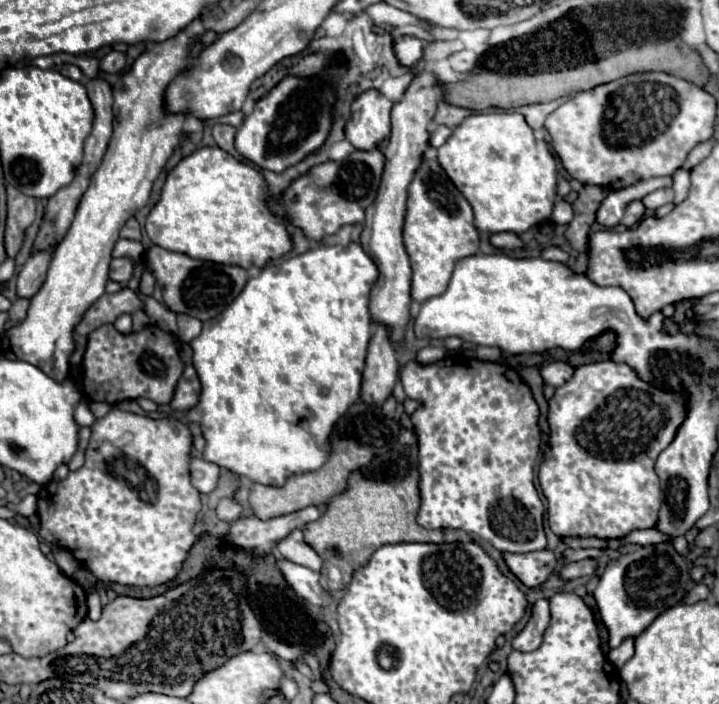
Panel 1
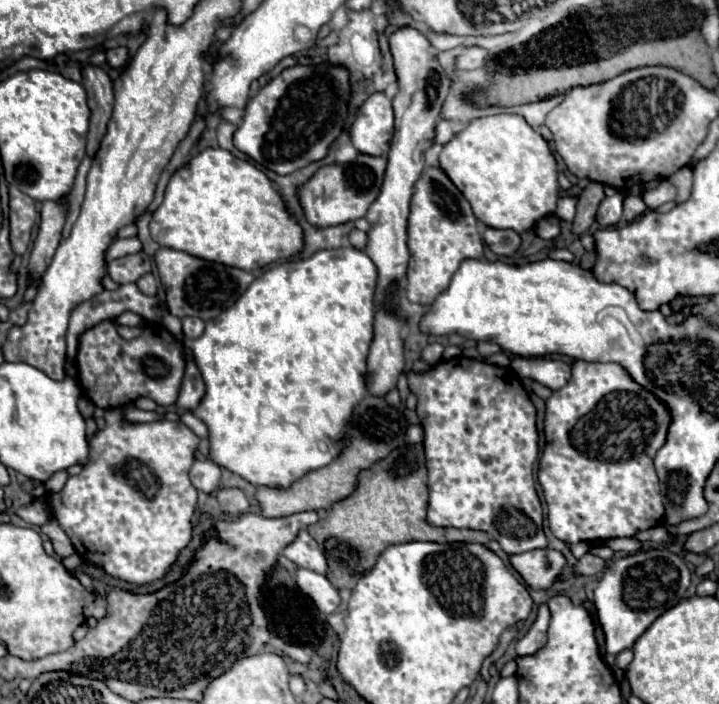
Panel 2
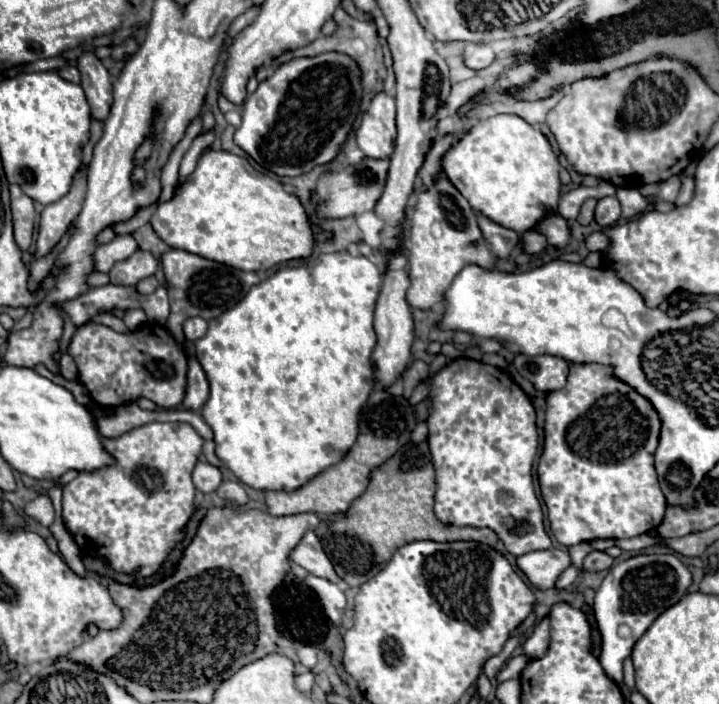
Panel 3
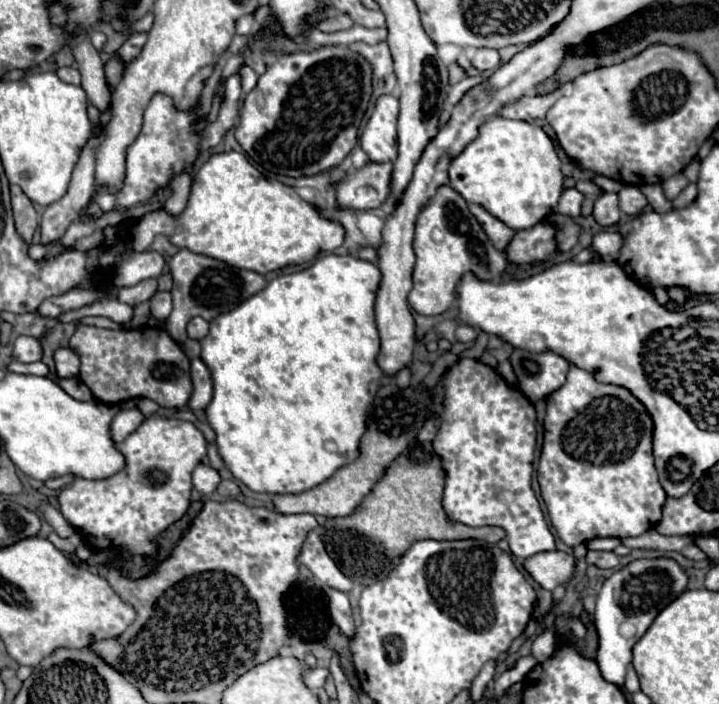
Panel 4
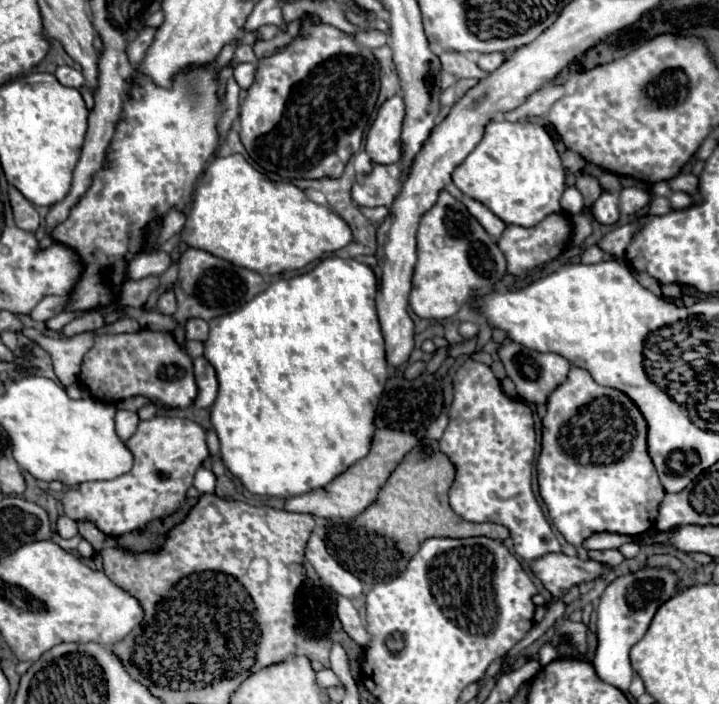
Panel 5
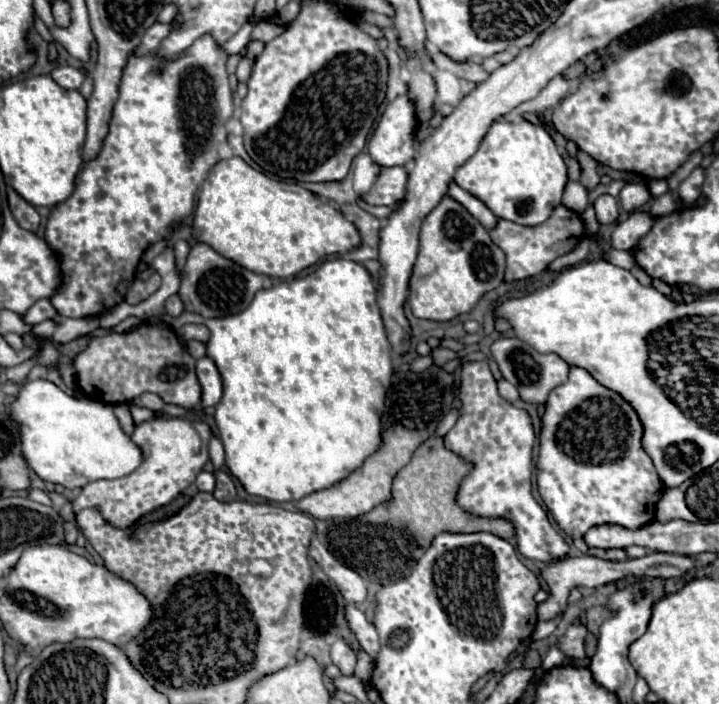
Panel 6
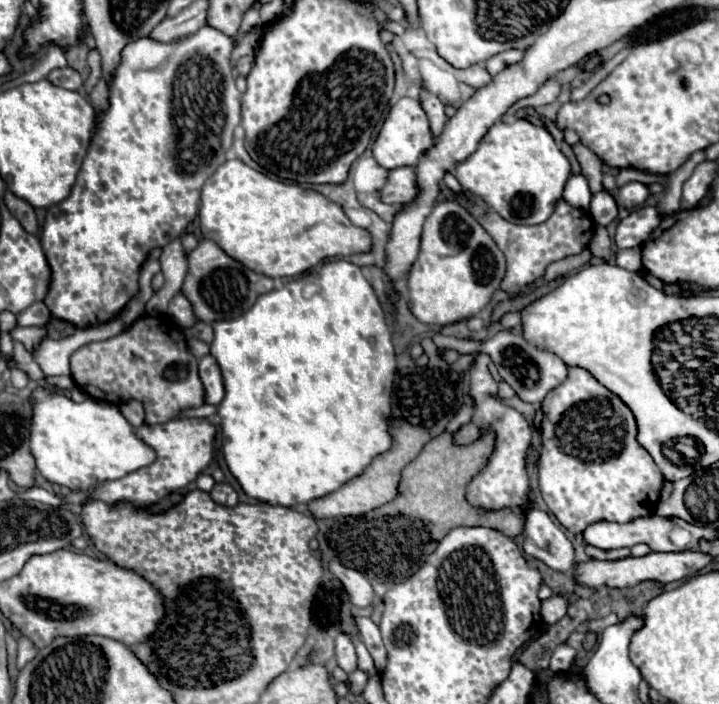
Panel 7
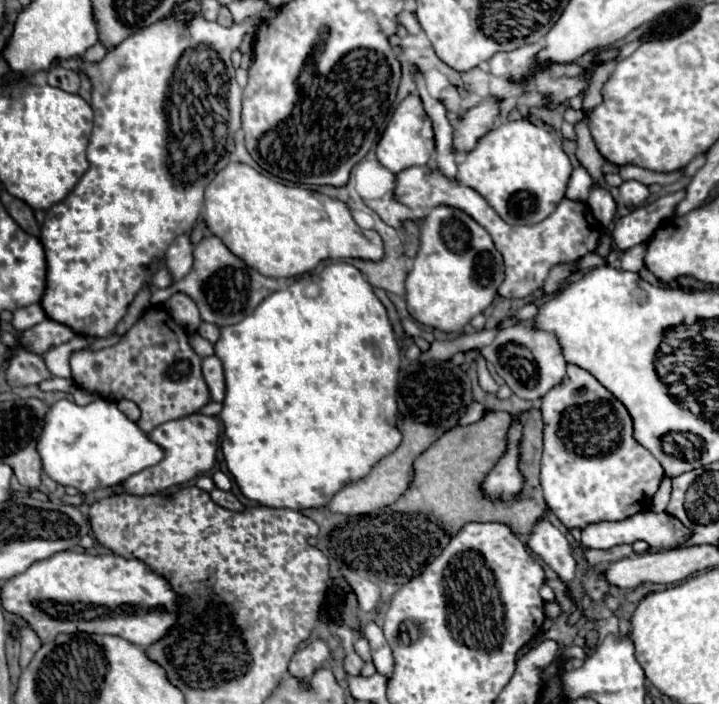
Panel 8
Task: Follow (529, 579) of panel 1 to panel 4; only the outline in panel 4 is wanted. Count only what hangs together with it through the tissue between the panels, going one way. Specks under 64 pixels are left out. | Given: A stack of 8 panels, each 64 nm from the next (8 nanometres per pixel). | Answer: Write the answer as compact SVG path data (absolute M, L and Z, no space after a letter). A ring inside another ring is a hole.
M560 550L534 554L524 562L524 568L546 590L554 590L556 586L566 584L576 576L574 556Z

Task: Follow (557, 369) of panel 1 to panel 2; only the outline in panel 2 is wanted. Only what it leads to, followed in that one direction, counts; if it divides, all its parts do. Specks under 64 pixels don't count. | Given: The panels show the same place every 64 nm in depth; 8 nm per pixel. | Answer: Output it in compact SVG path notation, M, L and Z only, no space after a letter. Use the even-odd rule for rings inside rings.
M514 358L512 360L512 370L518 376L532 378L540 382L542 386L548 386L550 390L558 390L566 386L570 378L570 364L562 360L552 360L552 358Z

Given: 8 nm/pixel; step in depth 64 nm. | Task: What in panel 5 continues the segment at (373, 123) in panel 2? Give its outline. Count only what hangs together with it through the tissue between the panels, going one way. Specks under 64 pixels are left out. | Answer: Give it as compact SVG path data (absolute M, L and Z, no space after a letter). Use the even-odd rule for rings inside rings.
M392 96L382 104L374 124L370 126L366 138L366 152L374 164L396 164L402 160L402 120L406 116L406 106L402 104L402 96Z

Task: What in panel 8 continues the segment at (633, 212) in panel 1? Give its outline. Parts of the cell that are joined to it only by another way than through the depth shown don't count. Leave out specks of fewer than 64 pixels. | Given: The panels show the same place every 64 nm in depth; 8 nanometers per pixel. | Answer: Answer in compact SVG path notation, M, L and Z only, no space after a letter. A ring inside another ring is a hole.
M628 180L620 186L620 196L626 202L626 206L630 206L630 208L642 206L646 202L648 194L650 194L648 186L644 186L642 182L636 182L636 180Z

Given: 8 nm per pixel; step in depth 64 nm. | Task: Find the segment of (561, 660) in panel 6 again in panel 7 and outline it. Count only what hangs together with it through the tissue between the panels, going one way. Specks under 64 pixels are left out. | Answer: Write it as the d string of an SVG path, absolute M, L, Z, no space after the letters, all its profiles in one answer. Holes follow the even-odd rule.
M560 644L560 646L554 650L552 658L550 658L550 670L560 672L560 674L568 672L570 666L572 666L572 662L574 662L574 658L576 658L576 654L578 654L578 652L576 652L572 646Z

